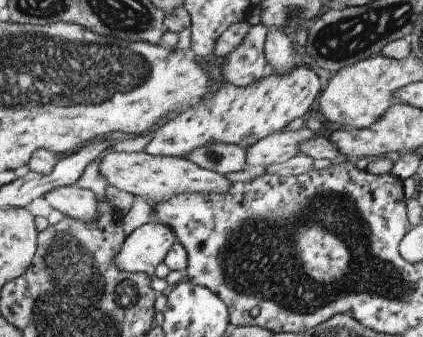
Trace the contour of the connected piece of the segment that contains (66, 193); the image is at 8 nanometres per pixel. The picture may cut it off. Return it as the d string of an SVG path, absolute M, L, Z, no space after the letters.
M76 183L52 189L50 193L44 195L44 198L53 209L78 221L94 221L96 215L100 215L96 195L88 189L82 189Z

